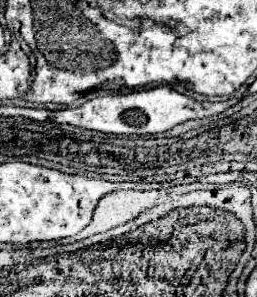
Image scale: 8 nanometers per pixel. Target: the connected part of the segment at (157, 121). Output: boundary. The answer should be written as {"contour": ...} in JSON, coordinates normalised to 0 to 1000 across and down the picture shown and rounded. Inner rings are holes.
{"contour":[[[607,290],[560,310],[506,310],[467,323],[381,323],[381,444],[405,451],[482,451],[482,458],[591,458],[607,444],[646,444],[728,404],[840,391],[911,357],[922,340],[770,343],[716,323],[661,290]]]}

